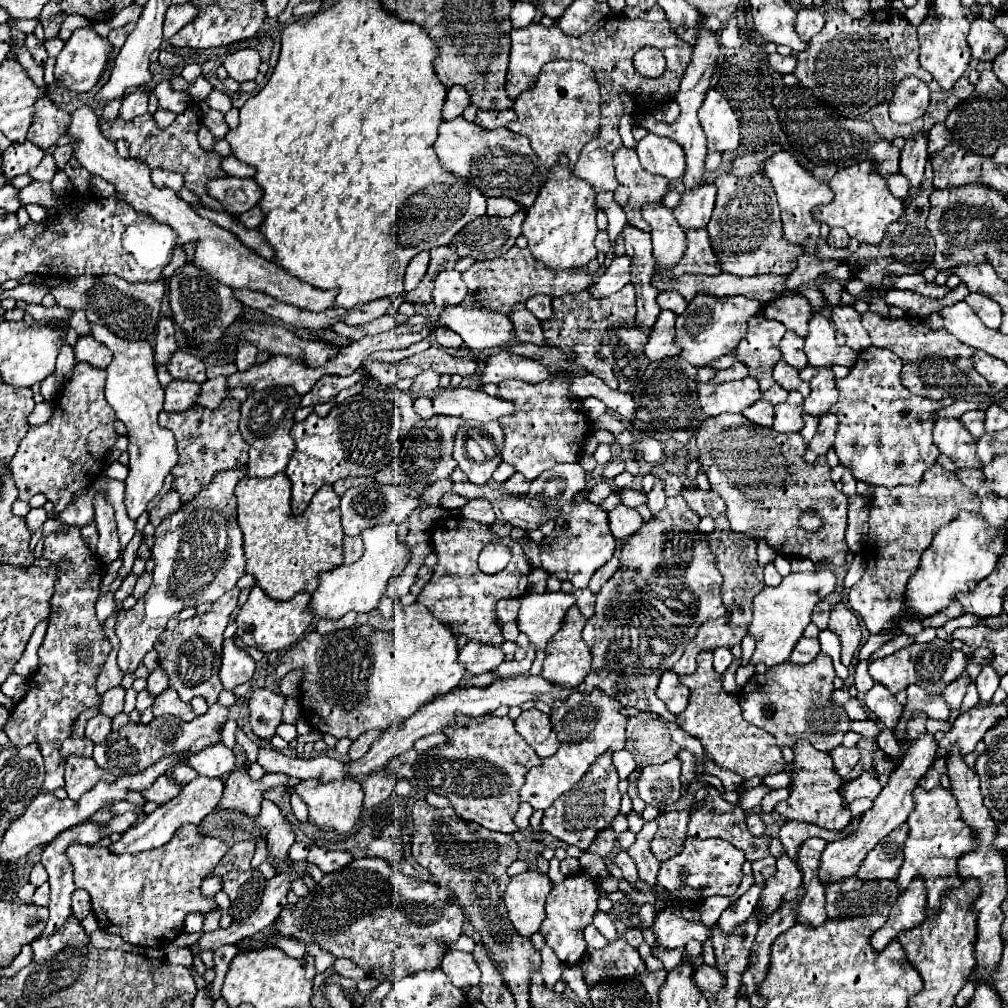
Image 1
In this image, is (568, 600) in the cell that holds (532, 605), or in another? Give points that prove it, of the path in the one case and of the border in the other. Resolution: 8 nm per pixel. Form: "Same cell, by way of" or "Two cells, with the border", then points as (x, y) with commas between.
Same cell, by way of (550, 601)

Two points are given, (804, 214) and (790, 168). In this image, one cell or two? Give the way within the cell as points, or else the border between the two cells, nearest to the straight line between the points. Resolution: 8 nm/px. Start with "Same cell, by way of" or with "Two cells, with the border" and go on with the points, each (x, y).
Same cell, by way of (790, 194)

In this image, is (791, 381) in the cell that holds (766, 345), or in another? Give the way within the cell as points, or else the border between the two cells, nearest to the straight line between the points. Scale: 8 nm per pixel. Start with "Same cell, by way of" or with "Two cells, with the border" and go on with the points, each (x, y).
Two cells, with the border (781, 358), (776, 363), (776, 366), (773, 368), (773, 376), (774, 379), (789, 393)

